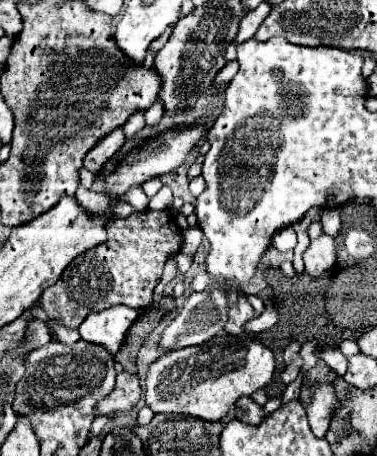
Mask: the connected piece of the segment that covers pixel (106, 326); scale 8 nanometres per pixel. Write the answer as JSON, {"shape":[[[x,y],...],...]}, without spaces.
{"shape":[[[124,305],[108,307],[106,311],[92,311],[86,317],[86,321],[82,321],[78,331],[84,341],[100,343],[106,349],[110,349],[112,355],[116,355],[124,341],[126,331],[138,319],[138,315],[140,315],[138,309],[130,309]]]}

